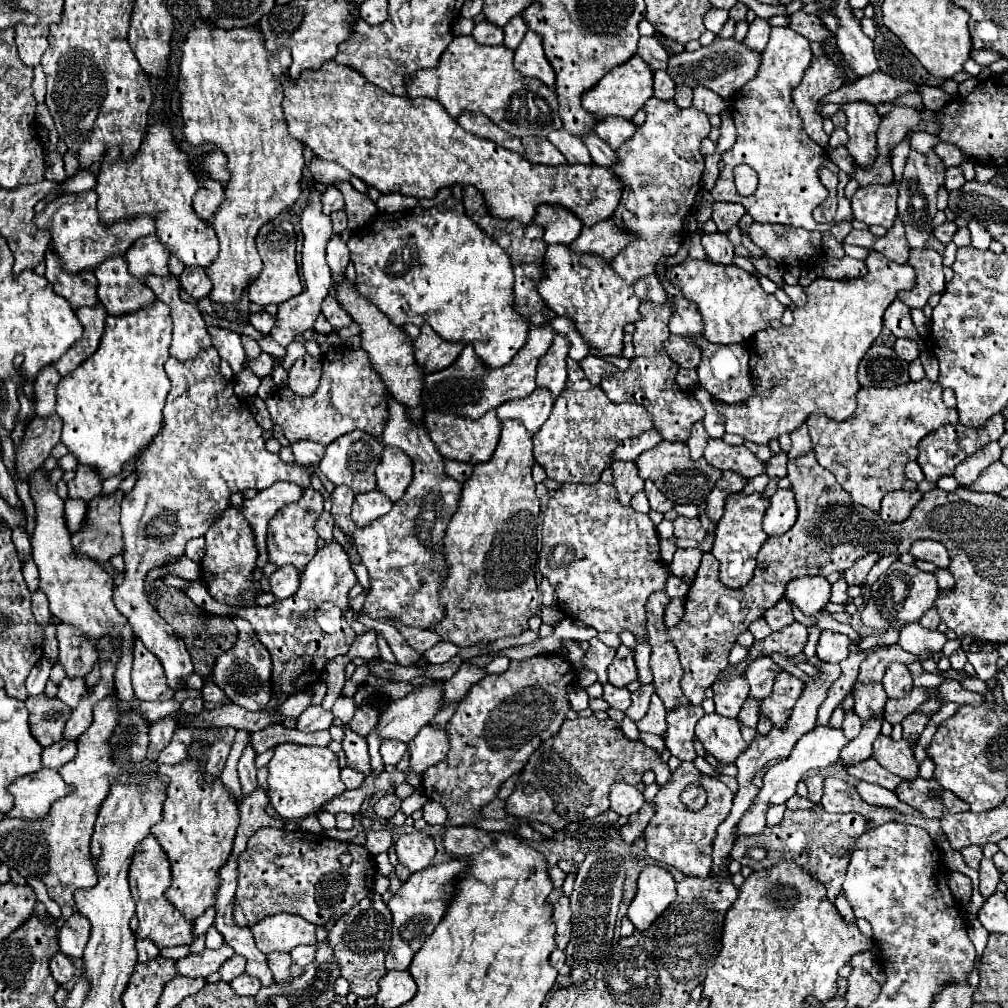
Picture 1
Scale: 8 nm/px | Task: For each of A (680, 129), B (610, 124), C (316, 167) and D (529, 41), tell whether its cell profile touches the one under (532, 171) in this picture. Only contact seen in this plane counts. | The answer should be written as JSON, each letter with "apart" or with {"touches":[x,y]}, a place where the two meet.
{"A":{"touches":[621,192]},"B":"apart","C":{"touches":[334,162]},"D":"apart"}

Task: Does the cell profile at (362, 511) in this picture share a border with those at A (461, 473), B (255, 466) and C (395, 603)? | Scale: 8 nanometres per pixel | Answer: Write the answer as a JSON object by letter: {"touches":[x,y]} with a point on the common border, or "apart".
{"A":"apart","B":"apart","C":{"touches":[368,523]}}

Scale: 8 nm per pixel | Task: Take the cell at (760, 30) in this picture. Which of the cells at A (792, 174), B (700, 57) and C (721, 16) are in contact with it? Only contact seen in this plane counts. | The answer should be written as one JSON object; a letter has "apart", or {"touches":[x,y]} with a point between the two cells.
{"A":{"touches":[768,40]},"B":{"touches":[749,48]},"C":"apart"}

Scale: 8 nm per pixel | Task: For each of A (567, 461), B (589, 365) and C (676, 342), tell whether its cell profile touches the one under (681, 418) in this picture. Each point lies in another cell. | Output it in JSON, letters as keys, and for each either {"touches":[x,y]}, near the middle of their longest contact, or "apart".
{"A":{"touches":[627,402]},"B":{"touches":[608,374]},"C":{"touches":[667,352]}}

